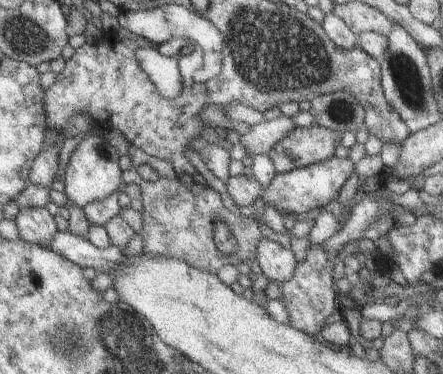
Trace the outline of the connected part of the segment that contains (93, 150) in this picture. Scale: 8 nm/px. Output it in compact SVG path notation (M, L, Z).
M89 136L74 150L64 176L65 192L70 196L70 206L85 208L92 202L102 201L118 192L123 184L123 171L119 150L104 136Z

